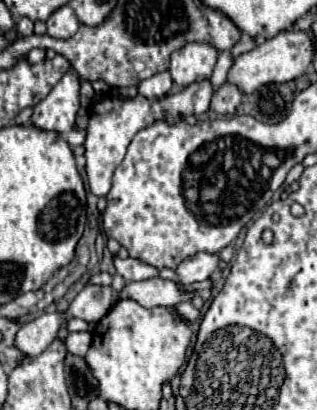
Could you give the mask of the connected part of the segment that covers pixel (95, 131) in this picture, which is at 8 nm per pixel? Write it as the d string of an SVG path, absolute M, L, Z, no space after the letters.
M209 80L191 84L187 88L183 88L181 92L175 94L167 94L161 100L149 100L143 96L135 96L135 98L101 98L97 102L93 102L91 112L89 112L89 124L87 124L87 134L85 134L85 172L87 172L87 180L89 180L89 188L91 192L99 198L99 196L107 196L109 188L111 188L111 178L115 168L121 164L127 146L131 144L133 136L151 126L157 120L163 120L167 124L177 124L179 120L183 120L189 114L201 116L203 112L207 112L209 108L209 100L213 96L213 88L209 84Z

